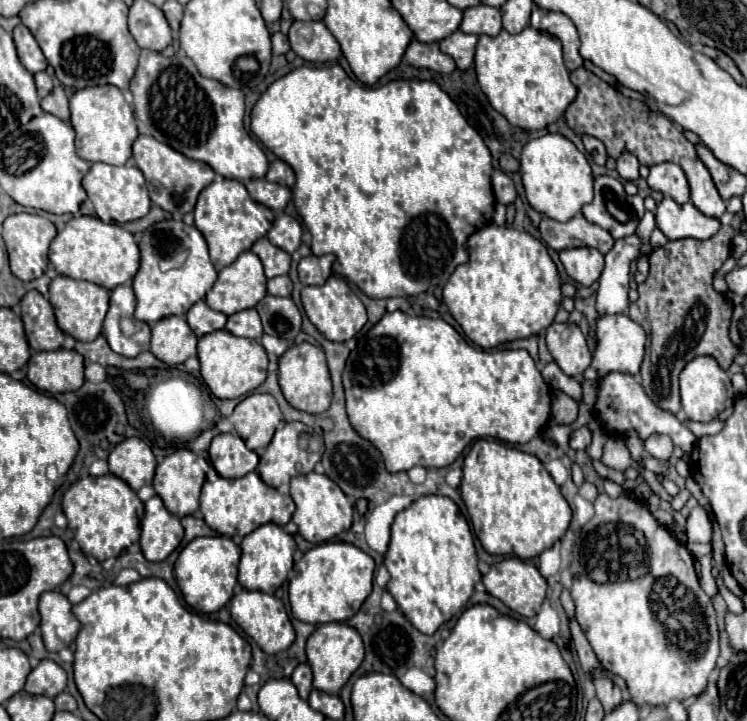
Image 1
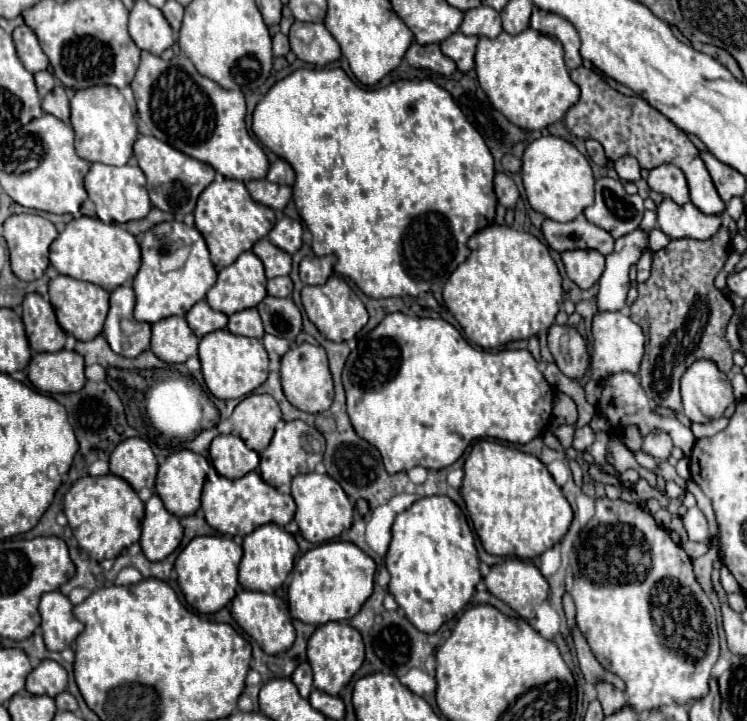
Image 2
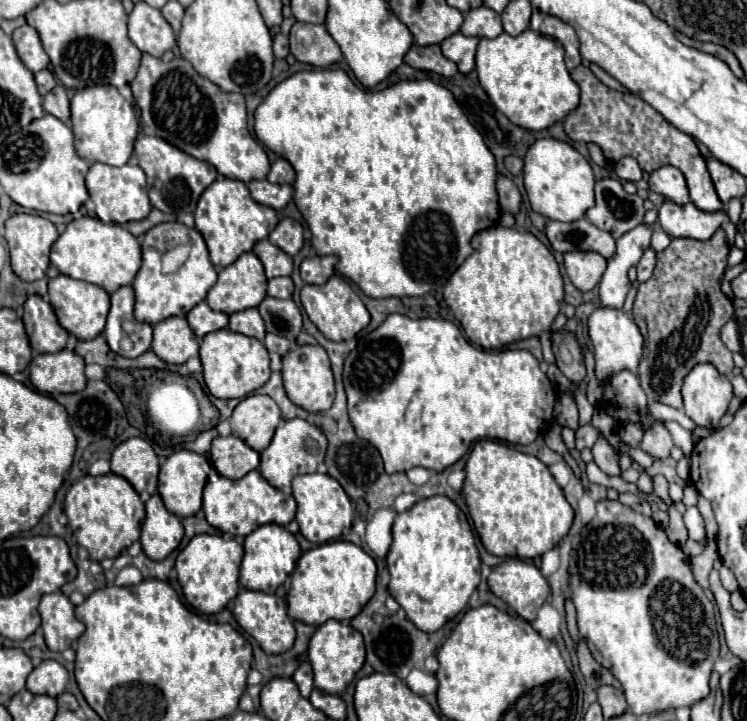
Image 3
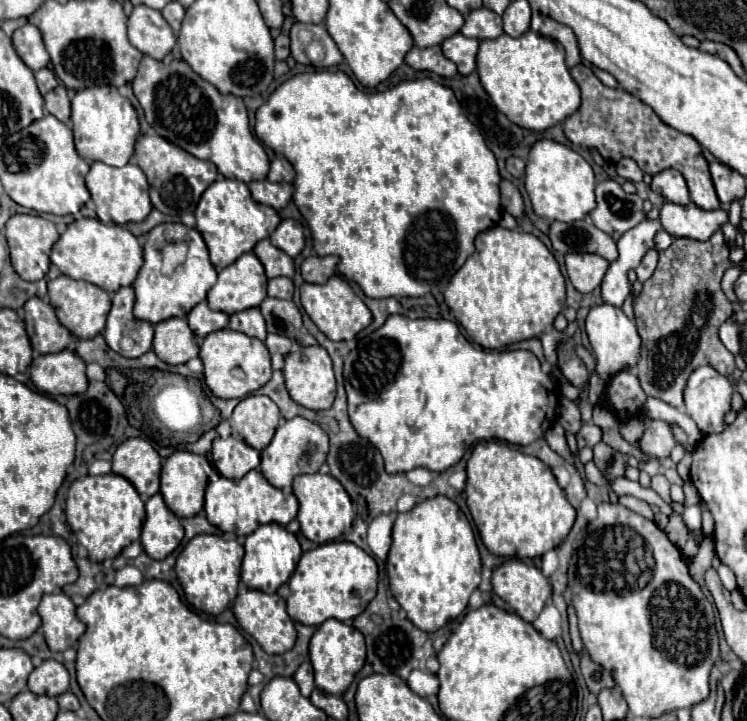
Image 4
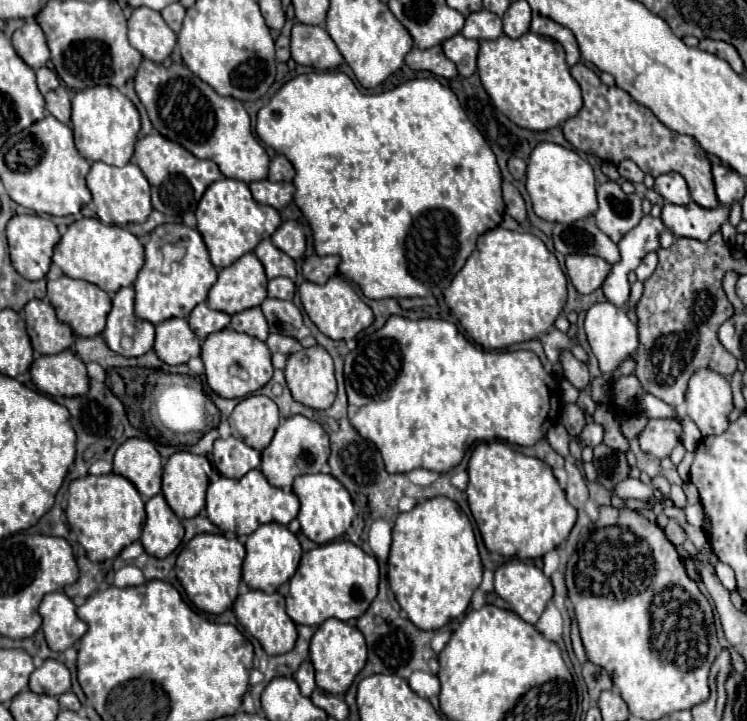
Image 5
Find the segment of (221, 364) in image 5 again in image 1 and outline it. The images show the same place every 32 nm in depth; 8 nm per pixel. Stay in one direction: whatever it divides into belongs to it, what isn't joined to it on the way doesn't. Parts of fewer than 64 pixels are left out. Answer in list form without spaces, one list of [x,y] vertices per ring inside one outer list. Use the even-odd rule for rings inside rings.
[[[216,330],[202,336],[198,342],[198,358],[202,366],[202,378],[216,398],[240,398],[256,390],[268,374],[268,356],[264,346],[258,340],[240,338],[228,330]]]

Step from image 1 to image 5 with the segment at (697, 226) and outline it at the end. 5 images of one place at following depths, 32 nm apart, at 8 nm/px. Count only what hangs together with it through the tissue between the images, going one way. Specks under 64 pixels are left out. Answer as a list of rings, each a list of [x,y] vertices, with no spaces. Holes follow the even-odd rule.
[[[690,202],[686,206],[666,204],[660,218],[664,226],[676,236],[686,236],[704,242],[720,230],[720,226],[728,220],[728,212],[728,206],[700,208],[696,202]]]

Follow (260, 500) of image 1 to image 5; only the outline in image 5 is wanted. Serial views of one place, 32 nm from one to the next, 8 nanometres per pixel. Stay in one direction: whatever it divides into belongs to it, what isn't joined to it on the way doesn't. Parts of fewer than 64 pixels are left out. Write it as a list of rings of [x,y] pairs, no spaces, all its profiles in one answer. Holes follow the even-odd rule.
[[[250,470],[246,476],[234,480],[220,476],[210,482],[208,492],[206,492],[206,512],[208,518],[222,530],[230,534],[252,534],[258,524],[266,522],[278,522],[278,524],[288,524],[298,516],[300,502],[296,494],[292,491],[285,491],[282,488],[272,486],[266,476],[260,470]]]

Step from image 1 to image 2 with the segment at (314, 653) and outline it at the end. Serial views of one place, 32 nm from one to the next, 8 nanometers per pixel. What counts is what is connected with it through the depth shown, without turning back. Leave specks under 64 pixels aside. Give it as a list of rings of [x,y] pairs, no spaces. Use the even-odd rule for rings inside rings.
[[[328,622],[318,626],[308,640],[308,662],[314,670],[314,686],[328,694],[340,694],[364,662],[364,642],[360,632],[340,622]]]

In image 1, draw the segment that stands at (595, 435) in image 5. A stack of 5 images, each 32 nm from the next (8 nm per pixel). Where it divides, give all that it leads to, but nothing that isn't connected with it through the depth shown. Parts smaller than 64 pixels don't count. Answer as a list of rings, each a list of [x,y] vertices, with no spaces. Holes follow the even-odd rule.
[[[582,426],[582,428],[574,430],[572,436],[570,436],[570,446],[574,450],[586,450],[590,446],[590,442],[592,442],[592,432],[590,432],[588,426]]]

